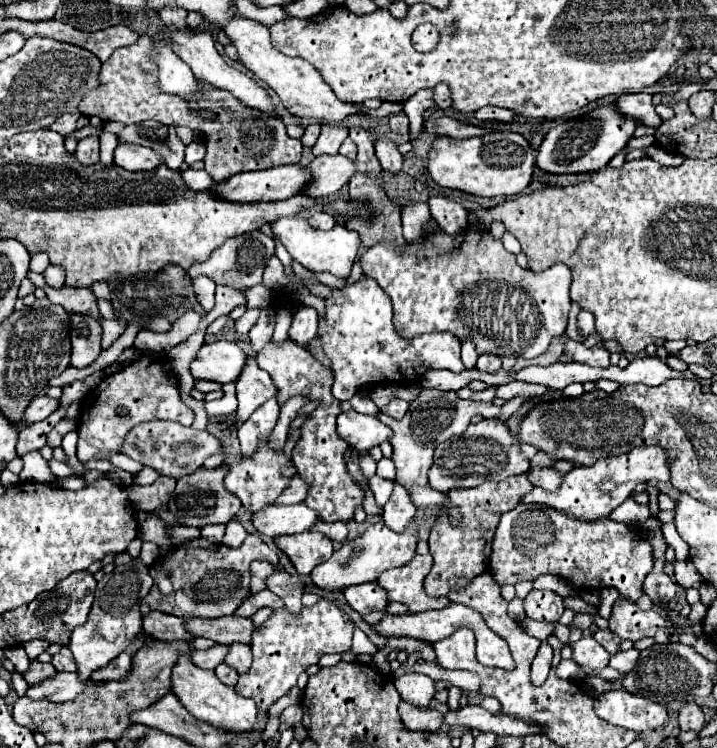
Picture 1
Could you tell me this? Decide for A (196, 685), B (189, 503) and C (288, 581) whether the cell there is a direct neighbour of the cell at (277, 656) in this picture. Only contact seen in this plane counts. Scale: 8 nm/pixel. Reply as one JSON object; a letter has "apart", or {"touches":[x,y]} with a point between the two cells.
{"A":{"touches":[248,698]},"B":"apart","C":{"touches":[291,612]}}

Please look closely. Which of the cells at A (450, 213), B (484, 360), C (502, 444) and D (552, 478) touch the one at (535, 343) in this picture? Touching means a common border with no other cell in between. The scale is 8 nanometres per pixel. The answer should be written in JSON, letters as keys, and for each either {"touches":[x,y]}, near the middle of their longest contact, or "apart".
{"A":{"touches":[452,235]},"B":{"touches":[492,352]},"C":"apart","D":"apart"}

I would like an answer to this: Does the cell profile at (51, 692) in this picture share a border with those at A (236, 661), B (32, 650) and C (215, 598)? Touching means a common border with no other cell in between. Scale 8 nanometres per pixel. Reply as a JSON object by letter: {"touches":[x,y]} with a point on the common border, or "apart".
{"A":"apart","B":"apart","C":"apart"}

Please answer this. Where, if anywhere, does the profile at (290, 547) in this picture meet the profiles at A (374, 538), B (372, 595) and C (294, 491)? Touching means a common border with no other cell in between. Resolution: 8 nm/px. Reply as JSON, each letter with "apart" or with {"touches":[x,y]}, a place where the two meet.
{"A":{"touches":[322,562]},"B":"apart","C":"apart"}

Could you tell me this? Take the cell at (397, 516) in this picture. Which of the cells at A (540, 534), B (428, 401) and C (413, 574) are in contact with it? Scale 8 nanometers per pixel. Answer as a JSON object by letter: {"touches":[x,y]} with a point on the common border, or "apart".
{"A":"apart","B":{"touches":[402,486]},"C":"apart"}

